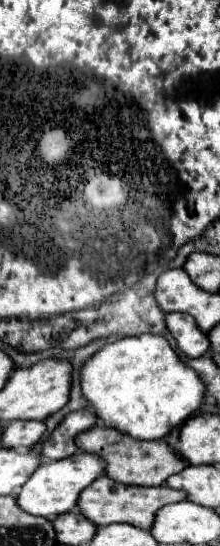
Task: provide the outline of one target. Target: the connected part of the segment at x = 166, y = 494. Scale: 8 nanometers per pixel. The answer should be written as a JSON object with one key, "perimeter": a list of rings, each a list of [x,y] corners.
{"perimeter":[[[103,475],[103,477],[95,479],[83,491],[83,495],[79,495],[77,509],[81,511],[83,517],[87,517],[97,527],[111,525],[111,523],[129,523],[129,525],[135,525],[139,529],[149,529],[153,525],[153,517],[155,517],[157,509],[161,509],[163,505],[169,505],[169,503],[183,501],[183,499],[185,499],[185,493],[175,491],[175,489],[167,489],[165,485],[159,485],[159,487],[121,485],[121,483],[115,483]]]}

